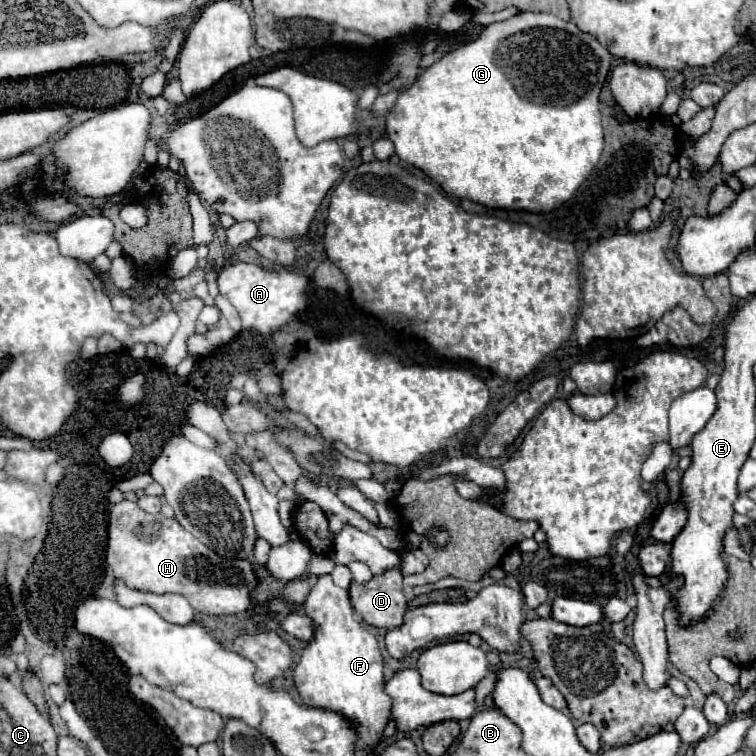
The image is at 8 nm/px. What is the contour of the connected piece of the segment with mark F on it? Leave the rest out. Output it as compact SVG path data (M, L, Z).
M329 575L319 577L317 585L313 587L311 595L305 601L305 615L313 621L313 639L303 649L297 667L293 669L293 681L301 695L301 701L311 707L325 707L331 711L339 711L347 719L355 723L359 743L357 747L365 745L377 745L381 731L385 729L391 713L391 699L383 693L383 657L379 651L379 643L375 635L361 625L361 621L353 613L353 605L349 599L349 593L341 587L337 587Z

